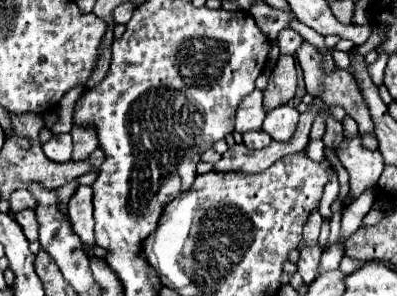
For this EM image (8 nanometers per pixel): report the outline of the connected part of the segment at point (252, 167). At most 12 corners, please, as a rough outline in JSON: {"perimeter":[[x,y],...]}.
{"perimeter":[[314,111],[302,113],[290,141],[262,151],[230,147],[216,171],[262,173],[274,161],[302,151],[310,141]]}

